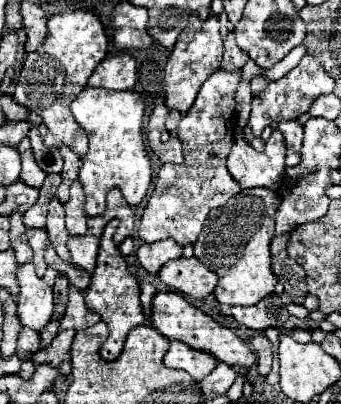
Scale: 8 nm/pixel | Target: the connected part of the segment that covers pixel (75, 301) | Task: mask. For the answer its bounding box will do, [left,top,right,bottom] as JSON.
[60,285,100,329]

